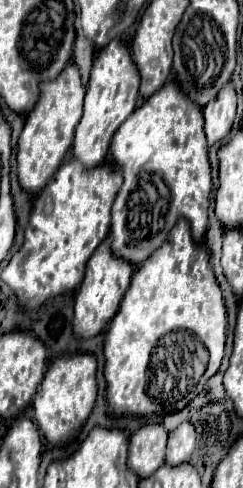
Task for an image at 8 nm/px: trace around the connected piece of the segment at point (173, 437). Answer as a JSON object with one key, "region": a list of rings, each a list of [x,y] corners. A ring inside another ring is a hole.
{"region":[[[184,421],[176,431],[168,435],[168,449],[166,449],[166,465],[176,467],[190,459],[196,447],[196,431],[190,421]]]}

